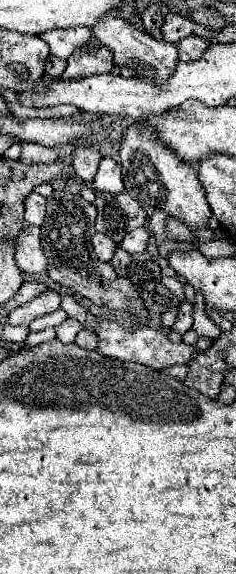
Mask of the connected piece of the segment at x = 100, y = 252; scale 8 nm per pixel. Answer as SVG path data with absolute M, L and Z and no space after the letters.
M95 233L93 235L93 247L95 247L95 255L101 259L101 261L111 261L117 245L115 241L111 241L107 235L103 233Z

